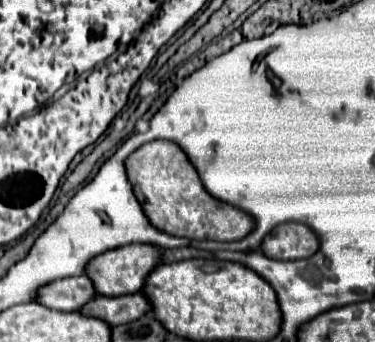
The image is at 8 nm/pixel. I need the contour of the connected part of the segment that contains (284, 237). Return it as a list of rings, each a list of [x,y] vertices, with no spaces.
[[[282,223],[262,241],[262,251],[274,259],[306,259],[320,247],[318,235],[302,223]]]

